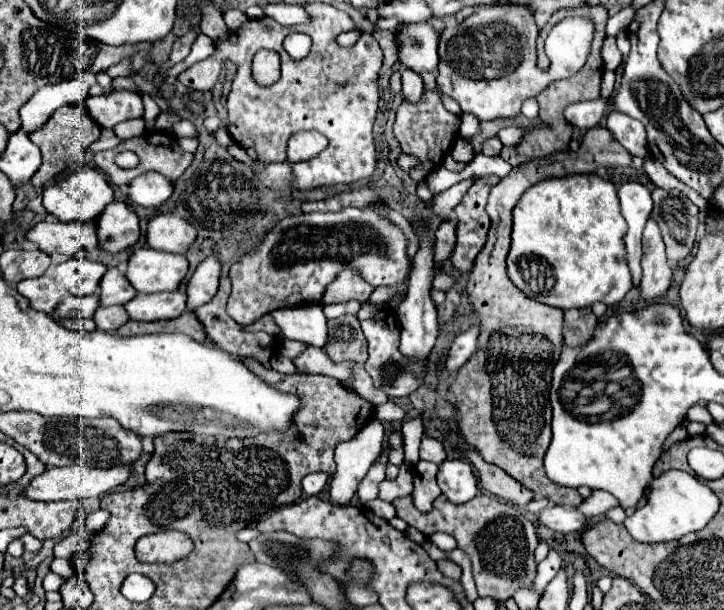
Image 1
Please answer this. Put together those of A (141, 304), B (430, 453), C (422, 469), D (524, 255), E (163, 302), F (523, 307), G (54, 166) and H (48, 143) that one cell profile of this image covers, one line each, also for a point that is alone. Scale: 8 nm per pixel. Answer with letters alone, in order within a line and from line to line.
A E
B
C
D
F
G H

